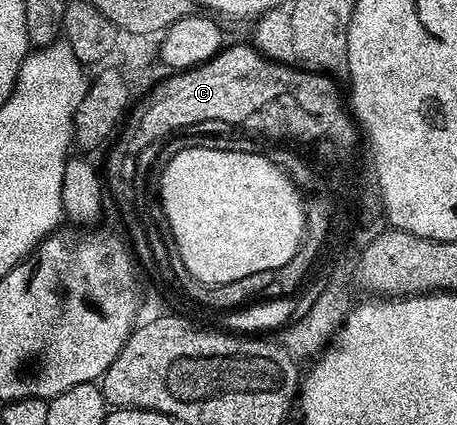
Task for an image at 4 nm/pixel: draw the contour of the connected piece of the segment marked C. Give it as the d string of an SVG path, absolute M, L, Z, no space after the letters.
M248 42L230 44L221 47L220 51L204 64L168 74L172 76L166 77L137 108L135 105L127 113L126 123L119 133L124 137L124 144L111 145L116 150L116 156L120 156L120 152L143 153L155 140L160 140L179 128L180 131L187 130L192 125L192 120L208 120L213 125L227 126L231 120L248 116L252 108L260 108L264 100L272 100L276 92L285 90L302 90L310 94L314 110L317 114L322 114L322 122L328 127L328 132L340 136L340 140L345 142L350 138L357 138L353 117L346 107L345 97L344 100L340 97L340 88L336 85L339 83L333 77L311 70L301 70L299 67L292 68L291 63L270 60Z

